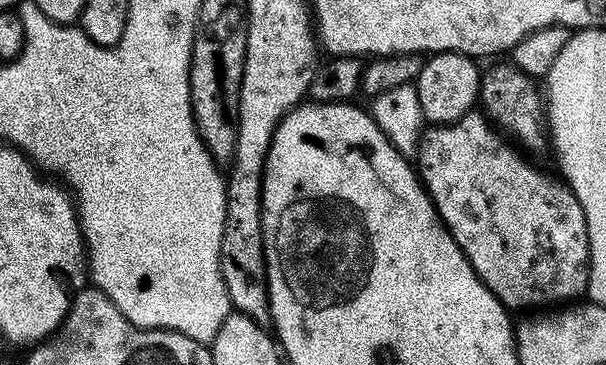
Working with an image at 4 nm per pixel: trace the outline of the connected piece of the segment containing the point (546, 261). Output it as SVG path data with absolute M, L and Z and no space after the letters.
M473 109L465 113L457 123L441 123L429 126L421 134L420 143L416 147L414 163L418 168L420 182L423 183L425 191L428 192L433 205L436 206L436 212L440 214L440 220L444 222L444 226L447 227L456 244L462 249L462 253L470 261L474 273L484 282L486 289L490 289L490 293L494 293L494 297L498 297L498 301L503 307L509 309L515 309L515 307L540 307L543 303L560 305L565 301L579 300L576 298L579 295L583 296L588 289L588 230L586 229L586 217L584 216L582 205L567 182L561 181L559 178L556 180L554 176L547 175L542 168L535 167L526 156L519 155L515 149L517 150L497 130L488 115Z

